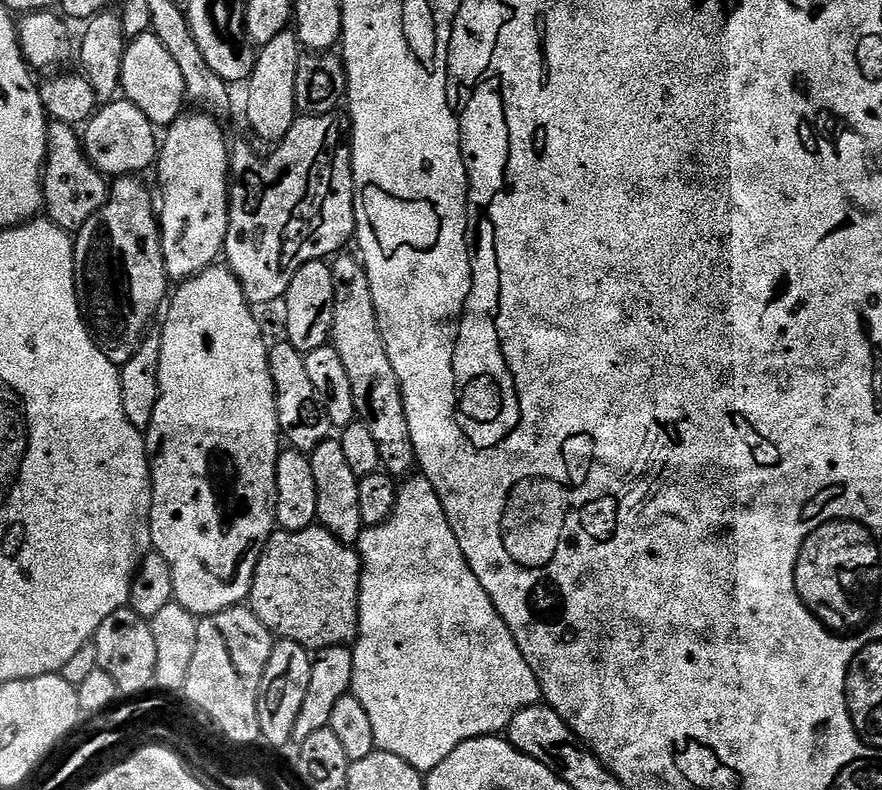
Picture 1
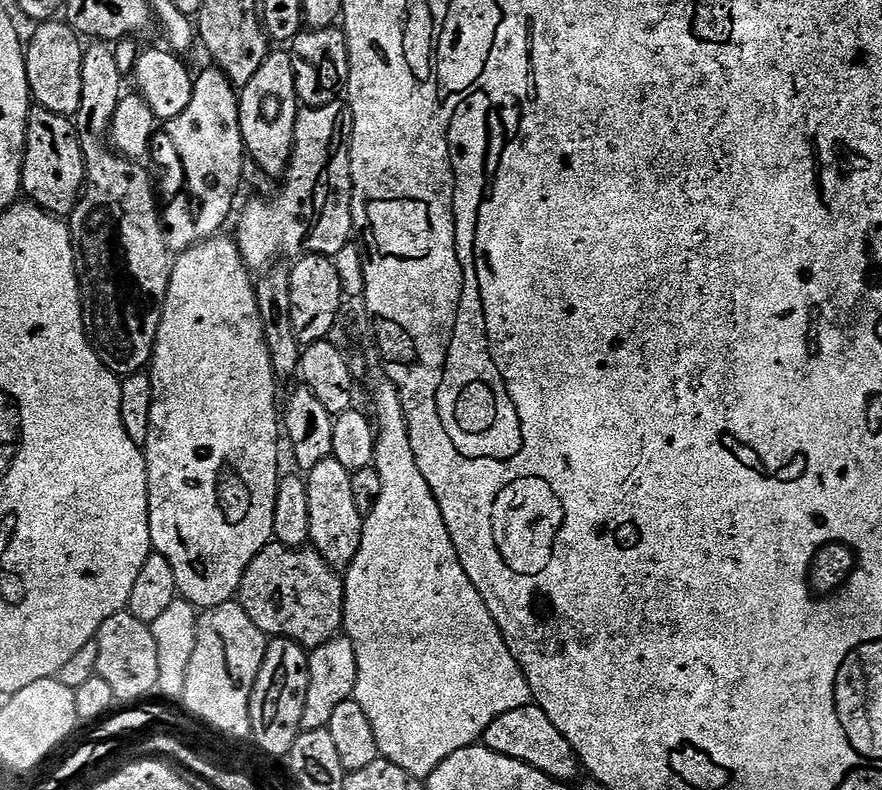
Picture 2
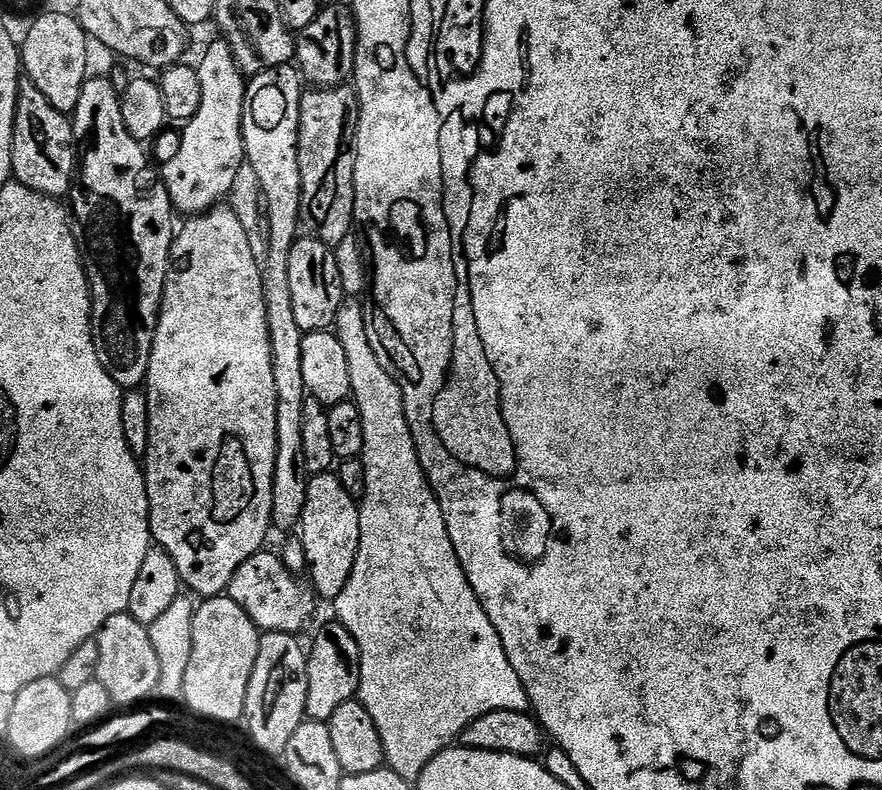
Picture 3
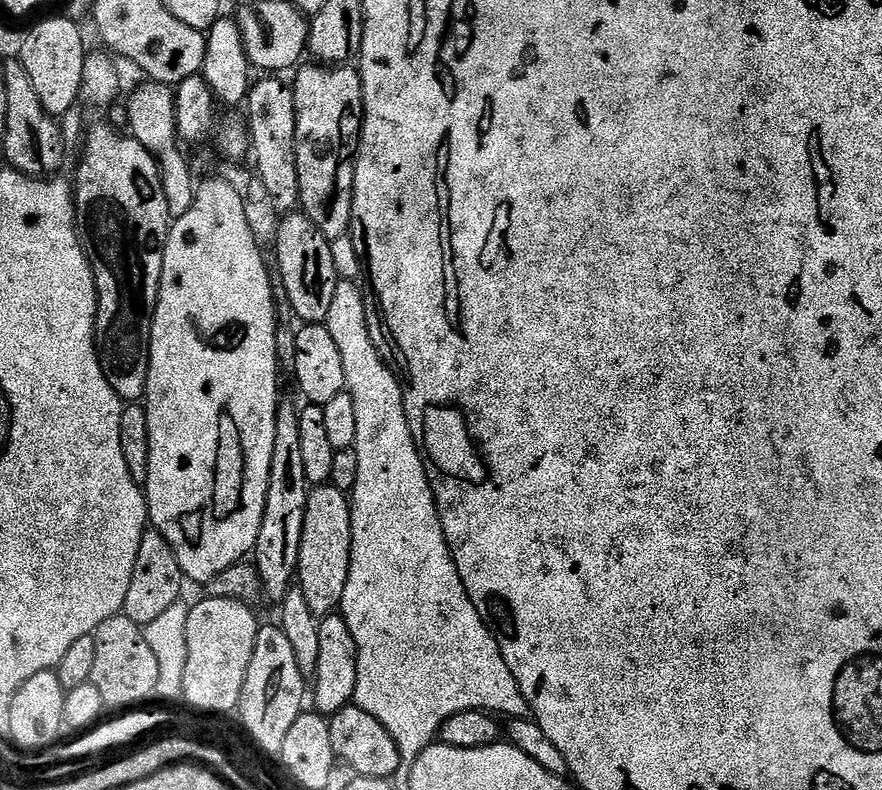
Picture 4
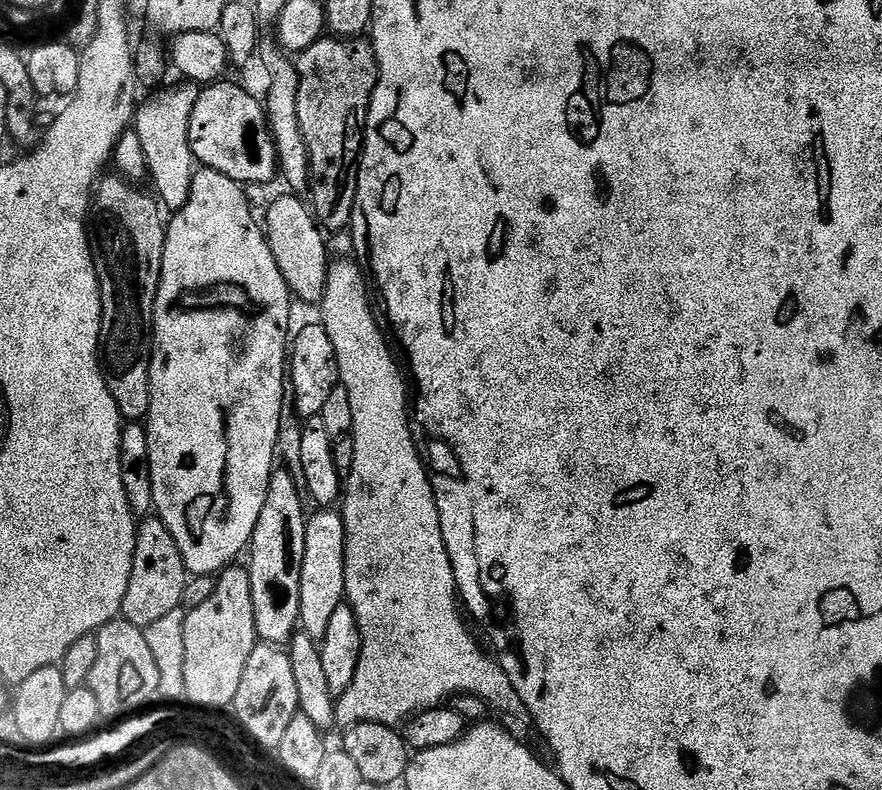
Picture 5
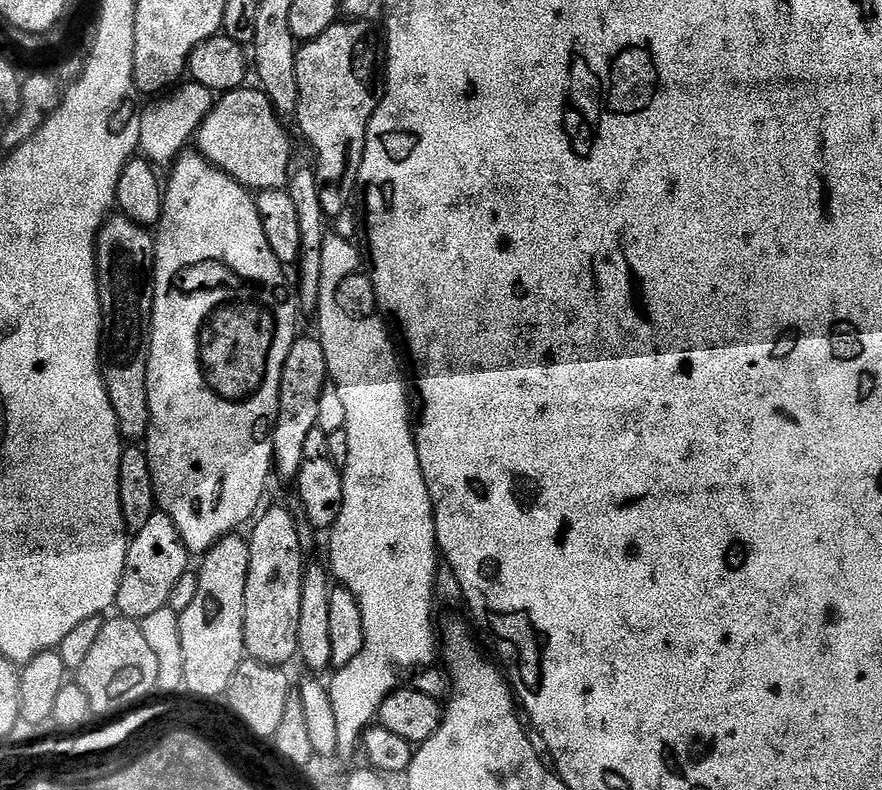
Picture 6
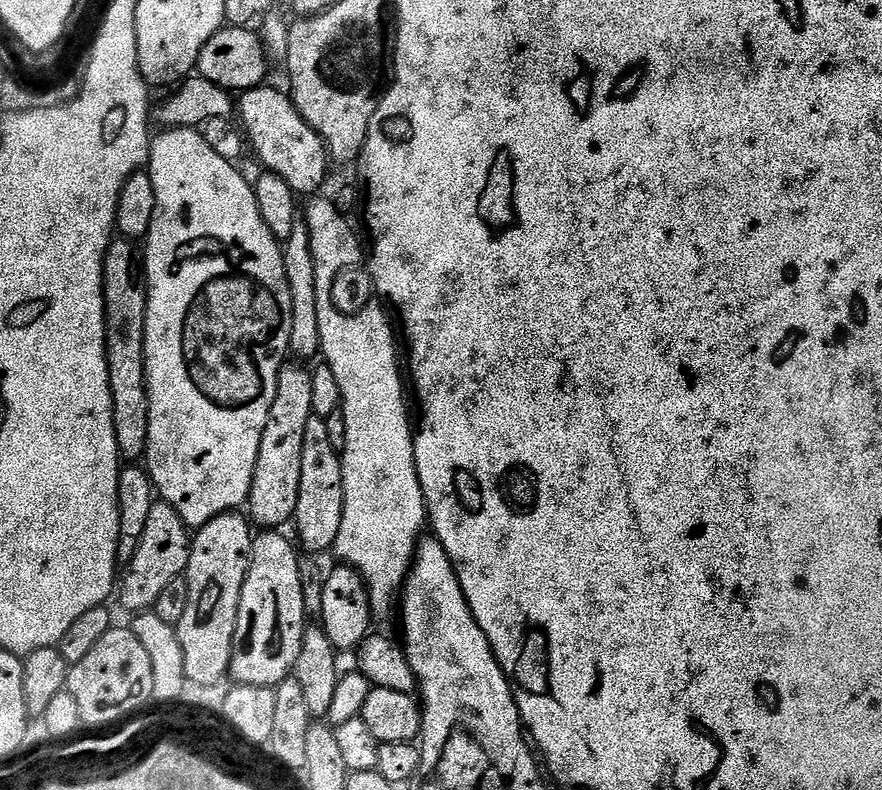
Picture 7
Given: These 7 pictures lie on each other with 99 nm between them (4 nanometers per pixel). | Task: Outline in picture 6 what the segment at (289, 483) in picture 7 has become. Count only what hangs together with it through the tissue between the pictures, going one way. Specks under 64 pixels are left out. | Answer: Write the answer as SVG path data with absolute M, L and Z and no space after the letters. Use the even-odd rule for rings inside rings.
M301 335L290 346L290 354L286 354L286 362L282 366L282 382L280 383L280 408L272 430L272 458L274 472L278 477L295 481L304 461L306 438L310 438L310 430L318 427L318 398L330 377L326 366L326 350L320 345L315 335Z

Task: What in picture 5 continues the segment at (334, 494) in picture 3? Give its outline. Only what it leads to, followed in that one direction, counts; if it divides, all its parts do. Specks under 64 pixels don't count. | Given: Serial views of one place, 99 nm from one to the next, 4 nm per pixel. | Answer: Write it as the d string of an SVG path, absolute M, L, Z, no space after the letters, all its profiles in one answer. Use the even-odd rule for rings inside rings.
M316 510L306 520L306 554L302 554L302 578L300 579L299 627L310 638L324 639L330 617L340 604L345 603L344 587L344 518L336 510Z

